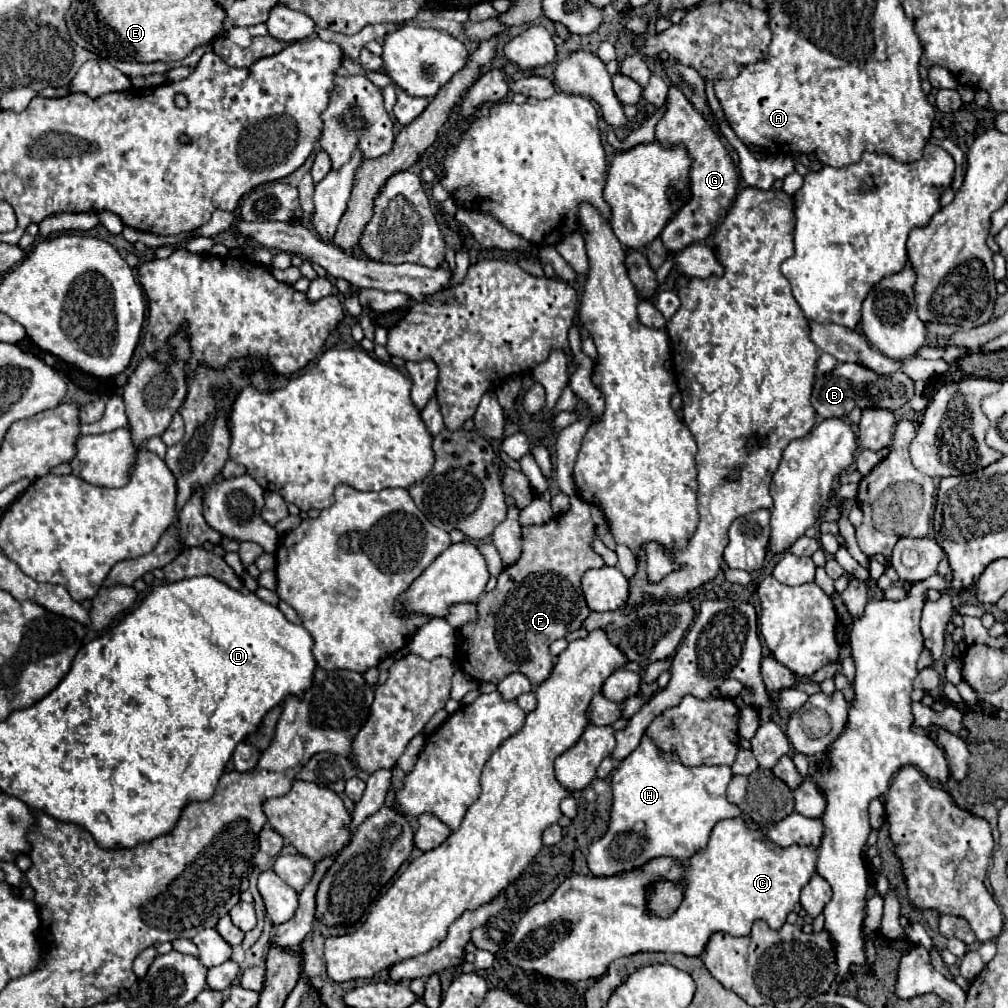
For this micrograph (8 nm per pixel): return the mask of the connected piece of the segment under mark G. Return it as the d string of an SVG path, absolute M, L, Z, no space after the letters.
M670 88L666 102L668 102L666 112L656 124L656 140L662 146L674 146L678 142L686 144L688 152L690 152L690 156L694 160L692 170L690 170L692 198L668 222L668 226L660 234L660 238L662 238L664 246L668 248L668 252L680 252L686 246L708 238L714 232L714 228L722 222L722 218L726 216L726 210L734 202L734 196L736 196L736 190L738 190L738 176L736 176L732 158L728 156L728 150L726 150L722 138L692 108L692 104L684 98L684 94L678 88Z

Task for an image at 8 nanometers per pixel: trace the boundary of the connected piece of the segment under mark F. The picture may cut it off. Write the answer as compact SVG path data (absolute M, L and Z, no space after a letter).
M572 500L570 510L553 518L540 526L524 526L522 528L522 556L516 564L504 568L498 578L498 586L494 592L488 592L478 598L478 614L480 618L472 624L462 626L462 650L458 654L458 666L470 674L478 682L498 684L508 674L524 674L530 678L532 688L540 686L548 674L552 672L552 656L550 644L558 638L564 638L568 632L582 628L584 618L588 618L590 610L586 606L584 594L580 590L580 578L586 570L602 568L602 558L590 548L594 538L592 534L594 522L590 518L590 506L584 500Z

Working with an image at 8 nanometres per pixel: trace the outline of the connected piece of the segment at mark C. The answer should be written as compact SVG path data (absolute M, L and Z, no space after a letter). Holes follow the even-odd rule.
M744 818L720 820L710 834L708 846L684 862L678 862L676 858L652 858L652 862L646 862L640 870L628 870L624 874L570 876L546 902L532 906L522 916L504 956L510 964L520 966L522 970L534 970L544 976L570 982L600 978L600 974L608 970L610 962L636 952L678 952L684 956L702 956L710 936L716 932L748 936L756 920L764 920L772 930L780 930L786 916L800 902L800 890L816 872L816 858L818 852L814 846L776 846L762 832L760 824L748 826ZM652 882L676 882L686 886L678 910L674 910L668 918L658 918L646 908L646 890Z

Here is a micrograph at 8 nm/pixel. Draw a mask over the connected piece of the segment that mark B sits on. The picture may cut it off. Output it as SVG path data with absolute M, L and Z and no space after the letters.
M838 364L832 372L824 376L816 376L816 382L812 388L812 406L822 418L832 418L832 416L842 418L850 414L850 410L856 406L886 408L896 412L912 396L914 396L914 380L902 372L894 372L890 376L878 376L860 364L842 364L842 372L840 372L840 364Z

